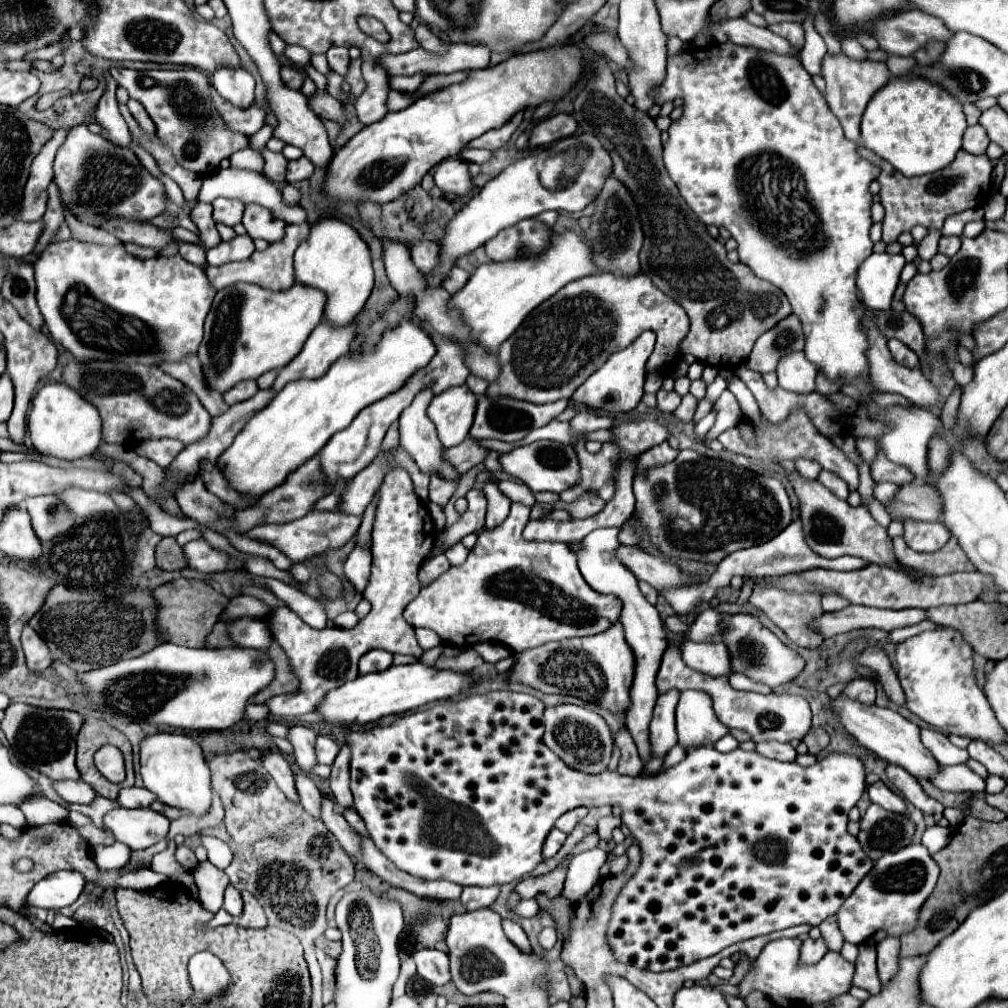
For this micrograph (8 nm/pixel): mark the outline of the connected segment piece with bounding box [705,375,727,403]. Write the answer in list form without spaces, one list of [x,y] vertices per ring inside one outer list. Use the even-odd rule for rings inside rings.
[[[718,375],[715,380],[708,385],[705,397],[715,403],[726,388],[727,382],[720,375]]]

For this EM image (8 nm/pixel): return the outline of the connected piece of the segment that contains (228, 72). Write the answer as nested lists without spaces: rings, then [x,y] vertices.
[[[218,69],[212,75],[216,91],[234,107],[248,109],[254,103],[254,77],[244,69]]]

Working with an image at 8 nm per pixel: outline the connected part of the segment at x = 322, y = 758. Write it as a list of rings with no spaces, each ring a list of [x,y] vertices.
[[[318,735],[316,739],[316,757],[318,757],[318,763],[324,763],[324,765],[332,765],[336,755],[338,755],[338,743],[332,741],[330,737],[324,737],[324,735]]]

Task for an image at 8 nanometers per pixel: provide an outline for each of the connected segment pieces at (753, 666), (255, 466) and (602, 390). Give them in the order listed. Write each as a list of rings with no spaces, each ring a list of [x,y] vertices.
[[[704,609],[704,613],[700,613],[692,623],[692,627],[686,631],[686,637],[690,641],[722,641],[730,653],[732,673],[742,673],[758,683],[768,685],[770,689],[794,681],[806,667],[806,661],[796,651],[786,647],[754,615],[746,615],[746,613],[730,615],[730,613],[720,613],[716,609]]]
[[[412,321],[400,323],[396,329],[384,333],[376,351],[338,359],[322,379],[288,383],[264,409],[252,415],[234,443],[218,457],[216,467],[234,491],[252,497],[266,495],[312,459],[336,431],[348,427],[358,411],[400,389],[434,353],[434,343],[418,325]]]
[[[644,331],[632,345],[624,347],[622,351],[616,351],[608,357],[608,361],[594,371],[572,395],[572,401],[584,403],[592,409],[606,409],[608,413],[628,413],[632,411],[638,401],[642,399],[642,385],[646,375],[646,361],[654,349],[654,333]]]

